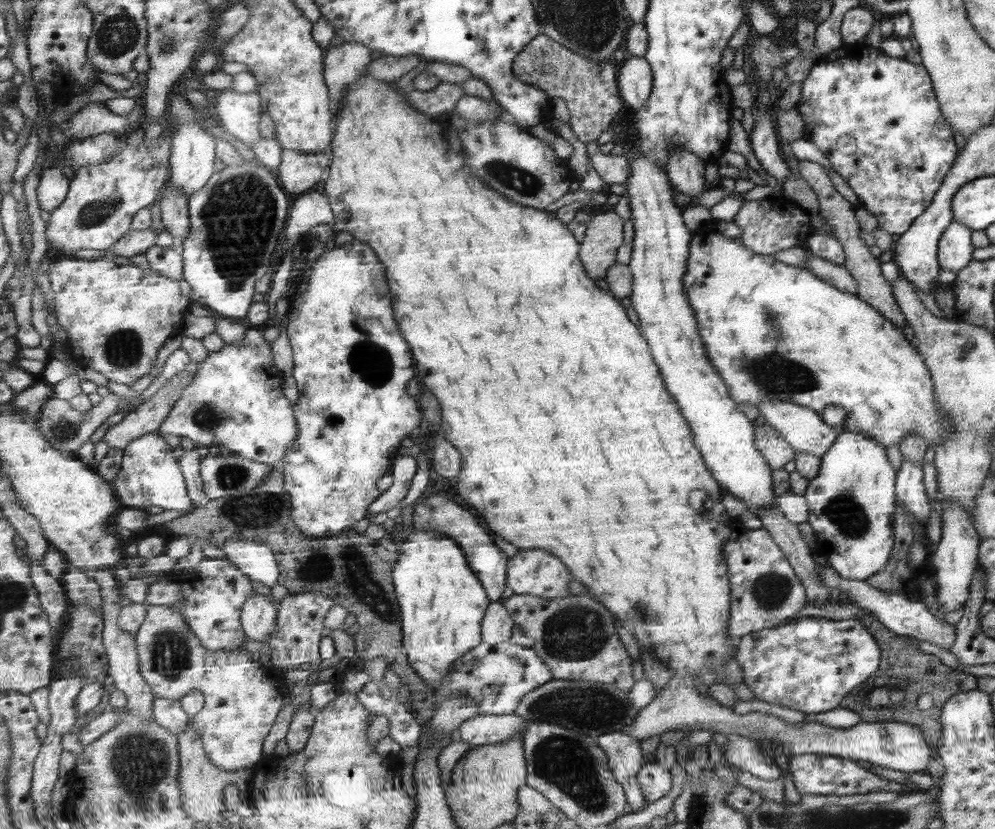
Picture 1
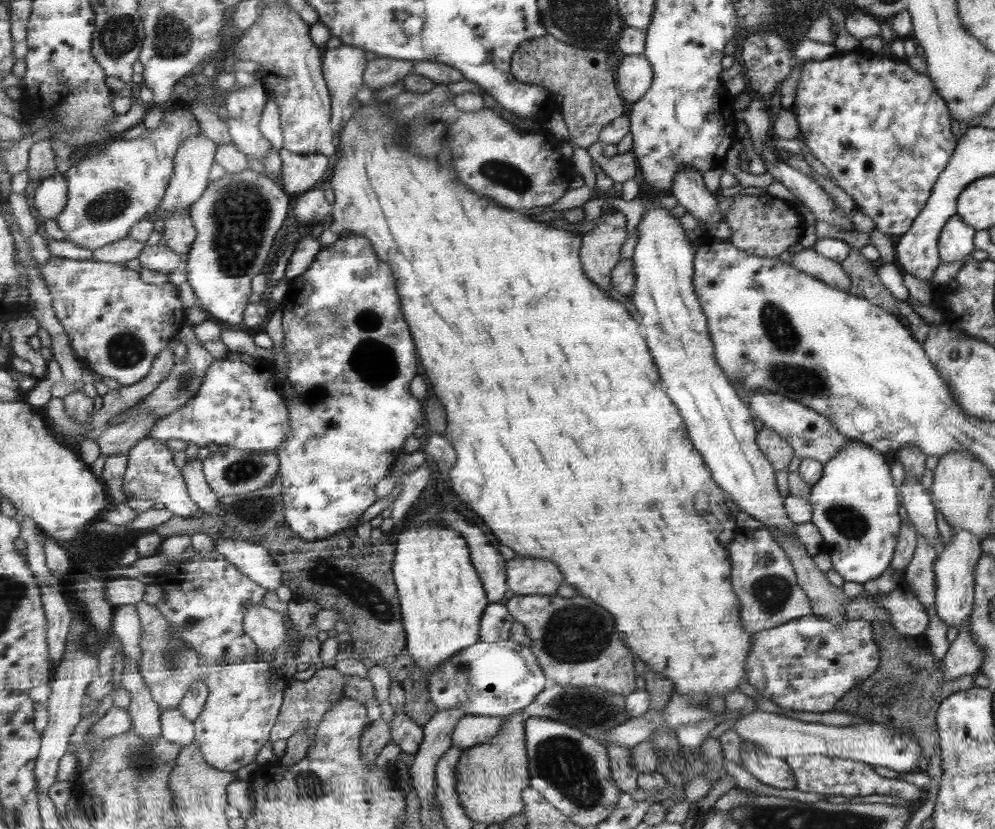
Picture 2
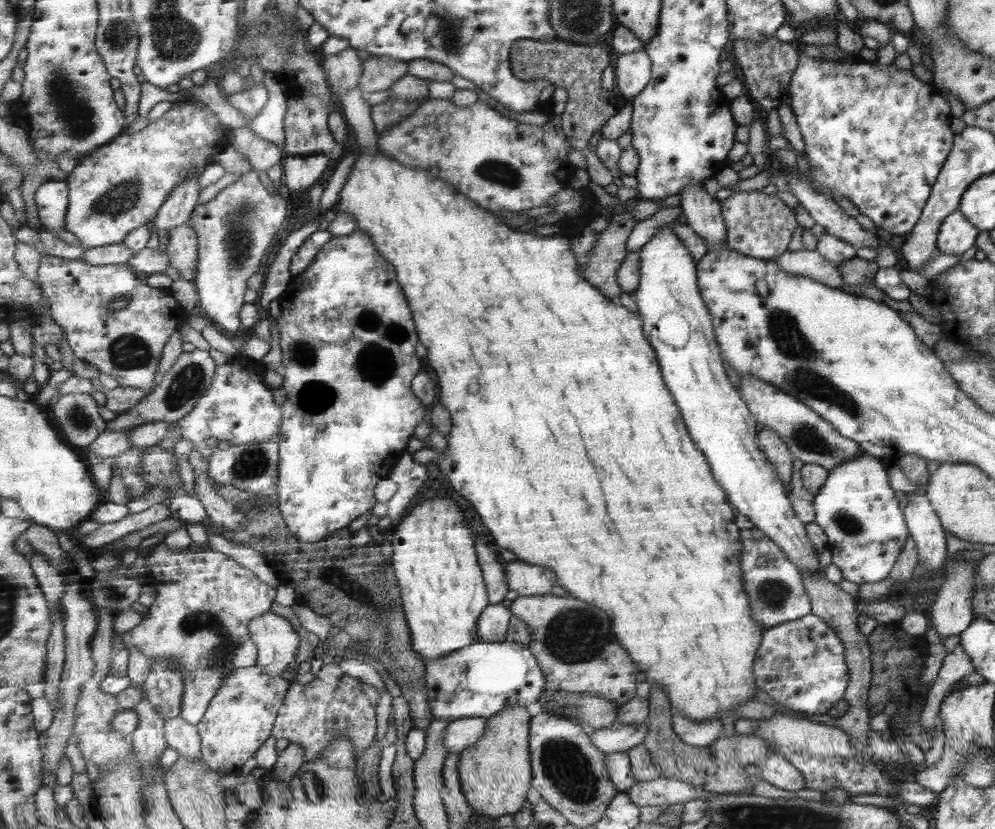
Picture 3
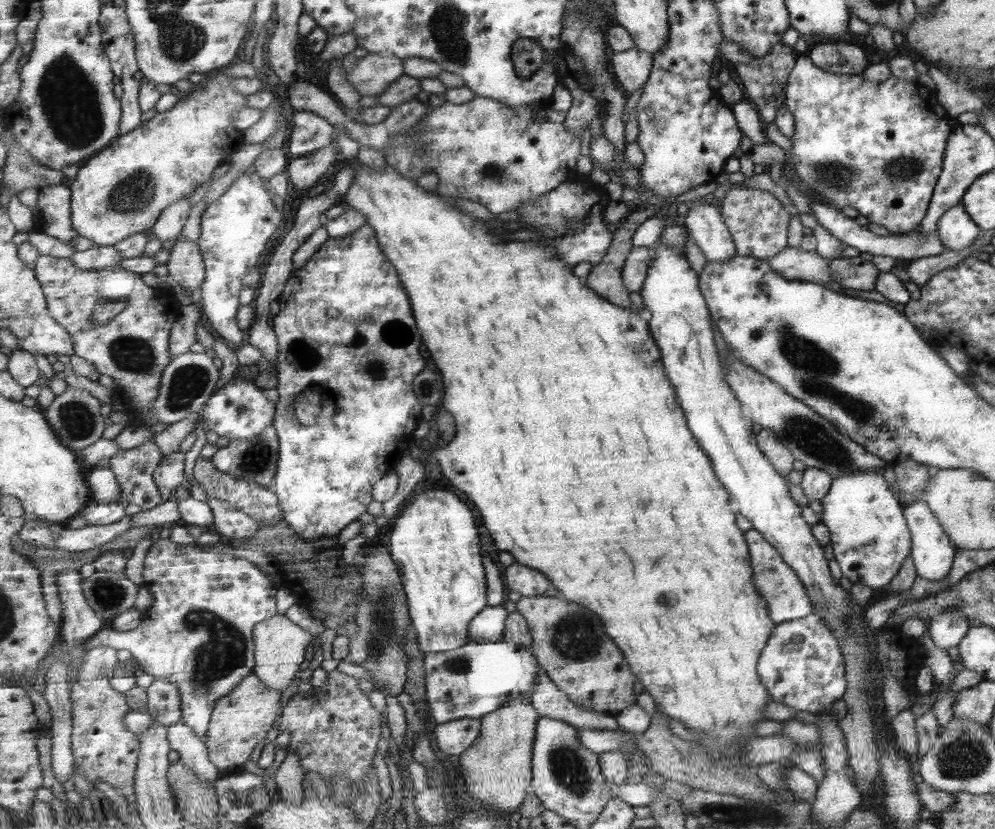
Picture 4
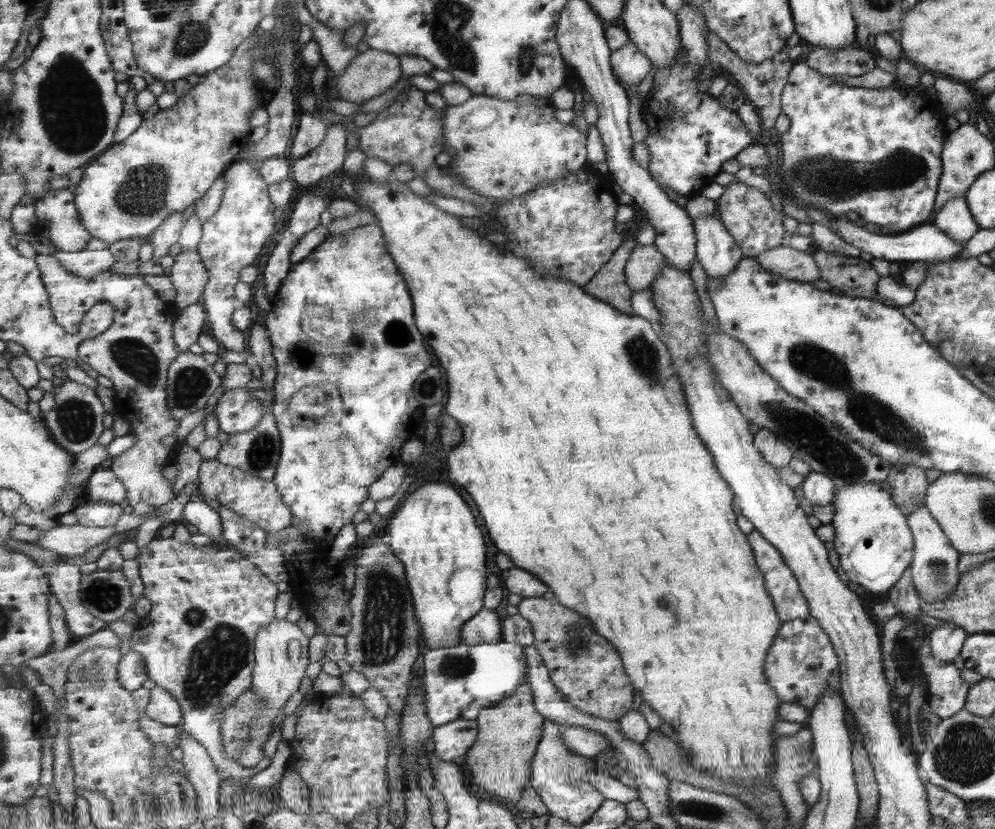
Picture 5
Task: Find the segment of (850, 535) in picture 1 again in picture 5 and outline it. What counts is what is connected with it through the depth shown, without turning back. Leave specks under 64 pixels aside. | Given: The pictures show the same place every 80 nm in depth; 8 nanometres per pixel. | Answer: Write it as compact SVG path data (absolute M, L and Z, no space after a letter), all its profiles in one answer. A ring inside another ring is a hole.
M853 482L836 488L831 500L835 538L833 549L839 558L841 570L850 583L859 583L868 593L887 592L912 561L913 542L908 524L900 508L891 502L889 494L877 482Z

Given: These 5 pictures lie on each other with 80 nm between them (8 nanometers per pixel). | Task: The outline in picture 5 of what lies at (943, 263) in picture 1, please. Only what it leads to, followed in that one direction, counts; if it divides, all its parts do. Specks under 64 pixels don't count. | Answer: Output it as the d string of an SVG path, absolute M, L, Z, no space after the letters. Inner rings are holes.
M954 196L931 218L932 224L955 242L964 244L977 232L978 224L967 208L964 196Z

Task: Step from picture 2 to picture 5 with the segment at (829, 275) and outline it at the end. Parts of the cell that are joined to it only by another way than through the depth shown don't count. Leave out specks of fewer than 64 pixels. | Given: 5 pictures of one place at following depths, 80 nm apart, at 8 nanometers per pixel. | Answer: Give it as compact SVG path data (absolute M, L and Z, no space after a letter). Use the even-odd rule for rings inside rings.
M779 245L753 259L763 270L780 275L784 279L809 283L820 278L819 268L810 252Z

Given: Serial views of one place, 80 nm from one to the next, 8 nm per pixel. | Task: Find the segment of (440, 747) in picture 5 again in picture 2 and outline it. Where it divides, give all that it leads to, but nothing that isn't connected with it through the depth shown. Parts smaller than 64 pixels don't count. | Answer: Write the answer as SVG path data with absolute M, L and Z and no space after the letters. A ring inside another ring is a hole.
M466 715L459 721L453 736L453 748L467 750L487 743L504 727L504 717Z

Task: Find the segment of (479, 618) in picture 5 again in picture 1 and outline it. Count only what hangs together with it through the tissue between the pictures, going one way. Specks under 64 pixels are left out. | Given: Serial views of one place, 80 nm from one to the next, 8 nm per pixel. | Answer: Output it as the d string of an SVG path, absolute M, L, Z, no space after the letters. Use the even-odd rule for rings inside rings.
M492 602L482 621L483 642L495 645L511 641L516 625L504 603Z

